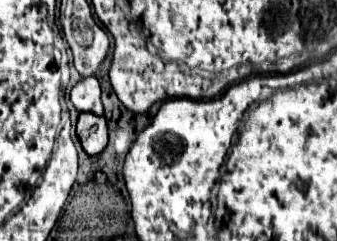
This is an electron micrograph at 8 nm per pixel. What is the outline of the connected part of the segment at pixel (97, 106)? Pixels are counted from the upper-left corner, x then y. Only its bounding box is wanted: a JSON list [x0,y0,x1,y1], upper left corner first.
[70,76,102,114]

